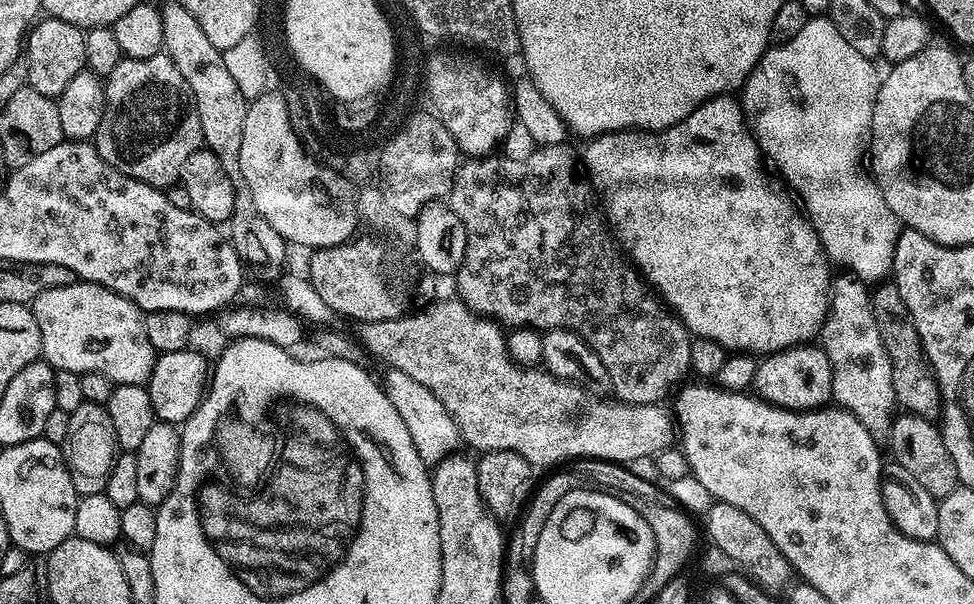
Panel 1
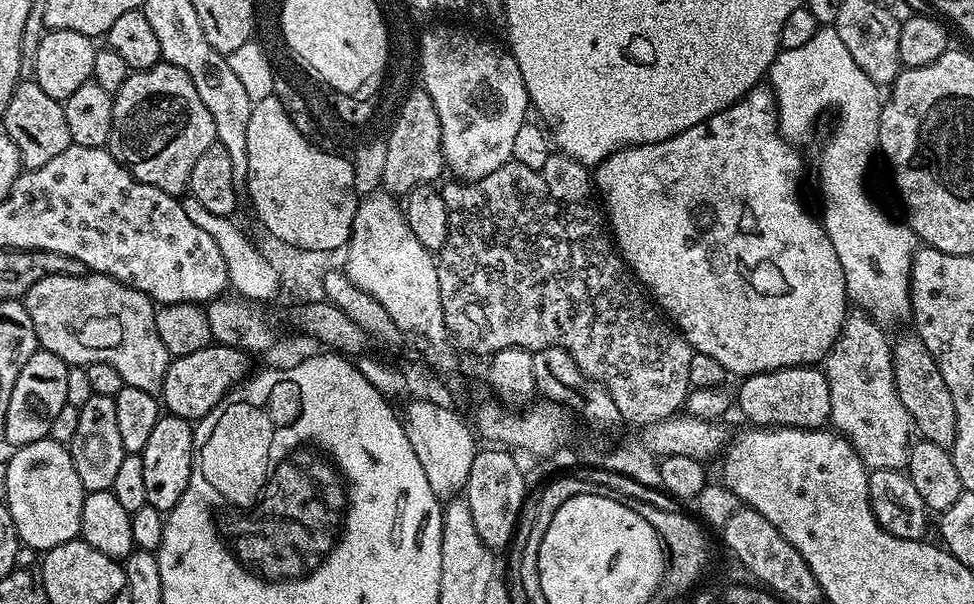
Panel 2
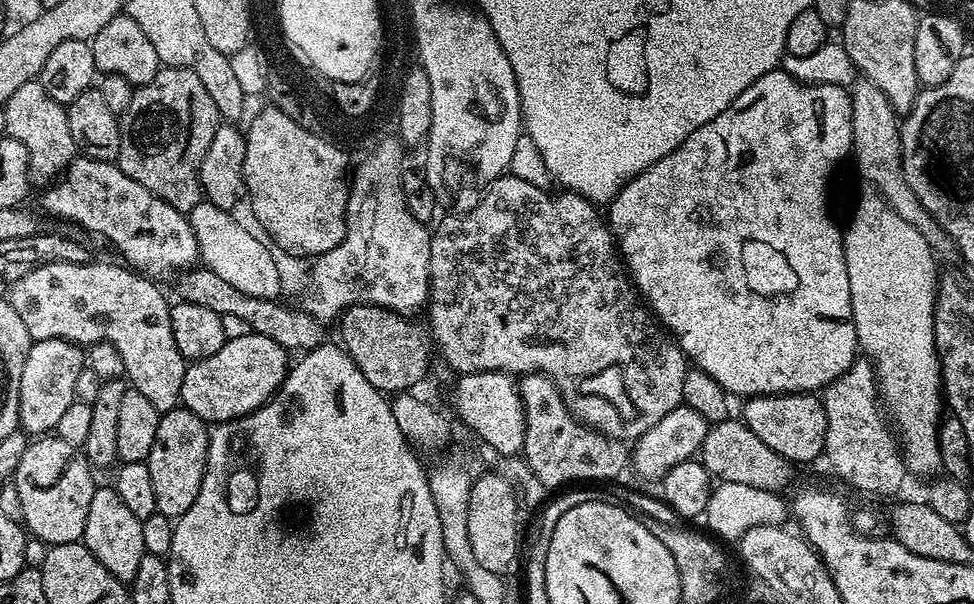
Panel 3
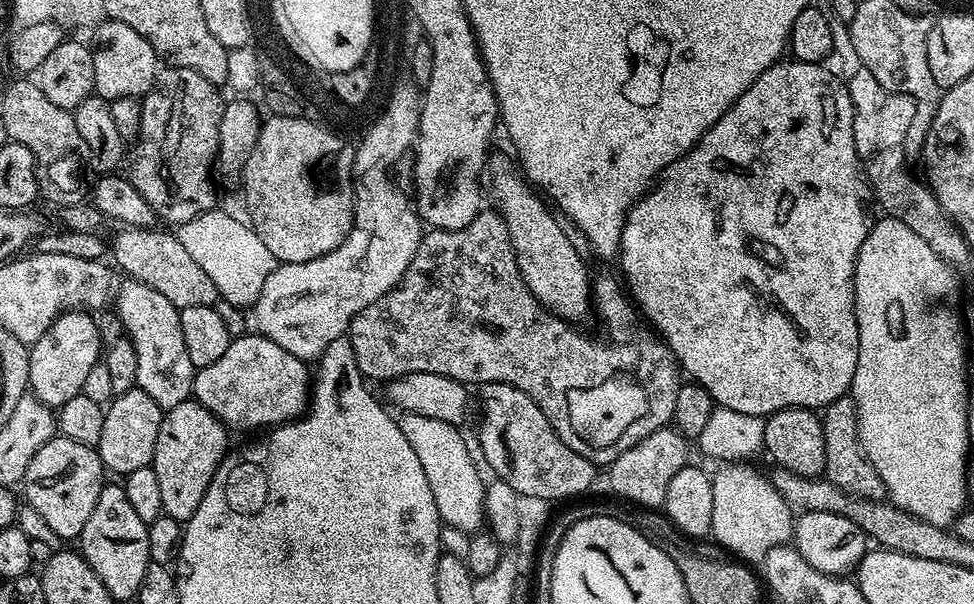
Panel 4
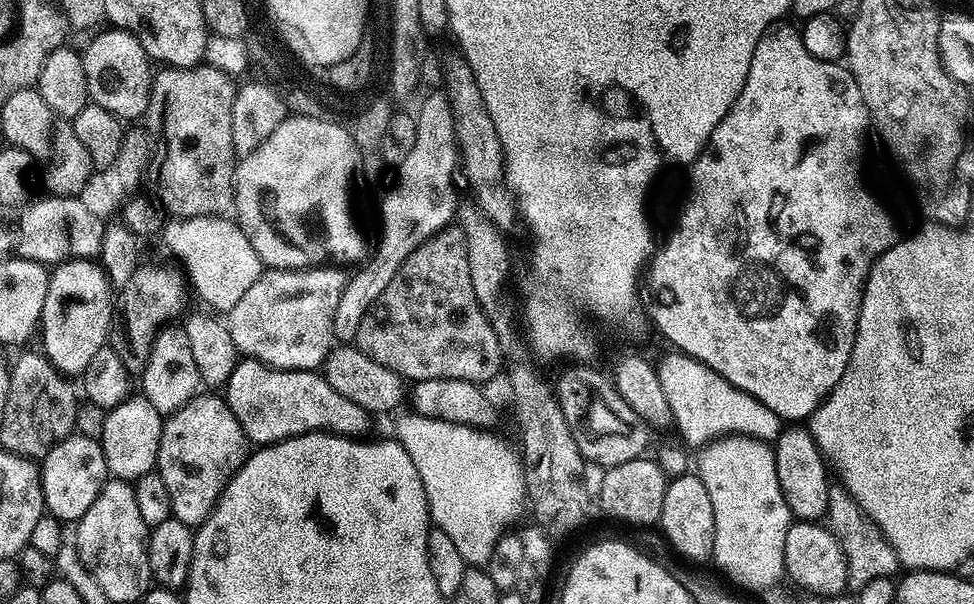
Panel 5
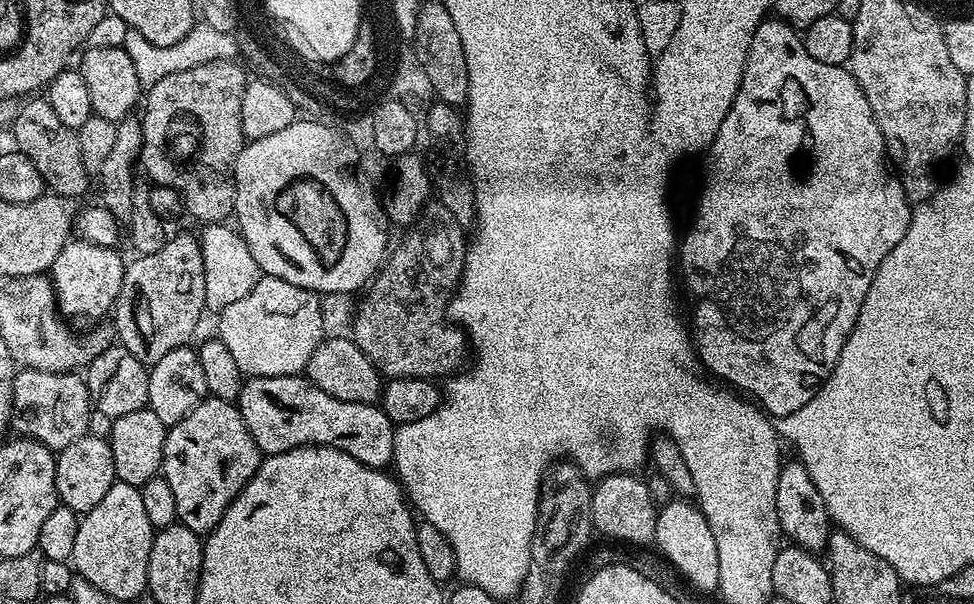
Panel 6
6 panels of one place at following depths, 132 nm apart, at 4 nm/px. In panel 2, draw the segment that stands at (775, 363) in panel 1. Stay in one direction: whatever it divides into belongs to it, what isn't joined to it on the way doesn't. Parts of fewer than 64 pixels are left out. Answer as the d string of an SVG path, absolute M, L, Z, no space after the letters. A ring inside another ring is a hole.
M799 364L798 366L790 366L789 368L779 368L778 370L770 370L769 372L759 372L753 376L745 376L739 381L740 389L737 387L734 392L734 404L742 415L748 419L747 423L752 426L761 428L823 428L829 423L828 415L830 414L830 386L826 382L823 371L819 367L810 364Z

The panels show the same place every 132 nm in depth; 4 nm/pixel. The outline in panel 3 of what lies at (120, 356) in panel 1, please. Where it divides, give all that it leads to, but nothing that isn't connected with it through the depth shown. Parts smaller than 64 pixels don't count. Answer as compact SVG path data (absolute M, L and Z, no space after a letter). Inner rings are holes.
M81 262L79 264L44 264L40 268L32 268L30 274L26 274L22 278L18 278L18 282L13 284L7 293L6 299L9 304L14 306L14 310L18 310L18 318L22 318L22 322L26 325L26 330L30 330L33 341L38 340L70 340L74 344L81 346L87 345L88 328L104 328L103 339L113 344L114 348L122 356L122 362L125 363L124 376L127 383L131 387L137 388L142 394L146 394L146 398L150 398L150 402L160 413L166 413L171 408L180 404L180 395L182 394L182 378L184 377L184 369L186 367L186 359L179 352L178 345L174 340L174 330L171 329L171 310L169 301L164 301L164 296L155 288L153 281L149 277L127 267L116 264L96 264L97 262Z

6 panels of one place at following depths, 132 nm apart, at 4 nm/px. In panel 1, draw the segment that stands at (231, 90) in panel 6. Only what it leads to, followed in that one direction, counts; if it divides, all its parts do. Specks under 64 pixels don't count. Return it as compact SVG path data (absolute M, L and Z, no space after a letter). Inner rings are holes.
M161 54L154 58L138 58L137 60L121 58L118 66L114 66L114 70L104 80L104 113L102 114L102 122L98 122L94 143L102 159L110 162L110 166L114 166L119 172L130 178L141 180L161 190L167 190L179 181L182 162L186 162L186 158L190 158L190 154L194 154L202 146L202 130L198 122L194 94L190 90L190 86L186 86L186 78L182 78L182 74L178 74L178 66L174 66L174 62L167 54Z

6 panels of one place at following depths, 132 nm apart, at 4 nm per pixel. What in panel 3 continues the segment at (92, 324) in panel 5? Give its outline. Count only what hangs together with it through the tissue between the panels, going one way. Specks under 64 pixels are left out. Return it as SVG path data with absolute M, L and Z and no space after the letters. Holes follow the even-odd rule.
M38 340L26 354L18 394L19 427L29 437L40 438L58 426L62 414L76 400L78 374L86 366L86 352L70 340Z

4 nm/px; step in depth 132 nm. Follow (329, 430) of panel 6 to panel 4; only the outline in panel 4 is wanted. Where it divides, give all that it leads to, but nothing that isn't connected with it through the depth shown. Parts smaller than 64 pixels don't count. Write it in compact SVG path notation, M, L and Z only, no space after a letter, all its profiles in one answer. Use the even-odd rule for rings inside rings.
M259 334L232 338L222 358L196 369L192 396L229 429L271 430L304 415L310 403L310 368L282 350L278 342Z

